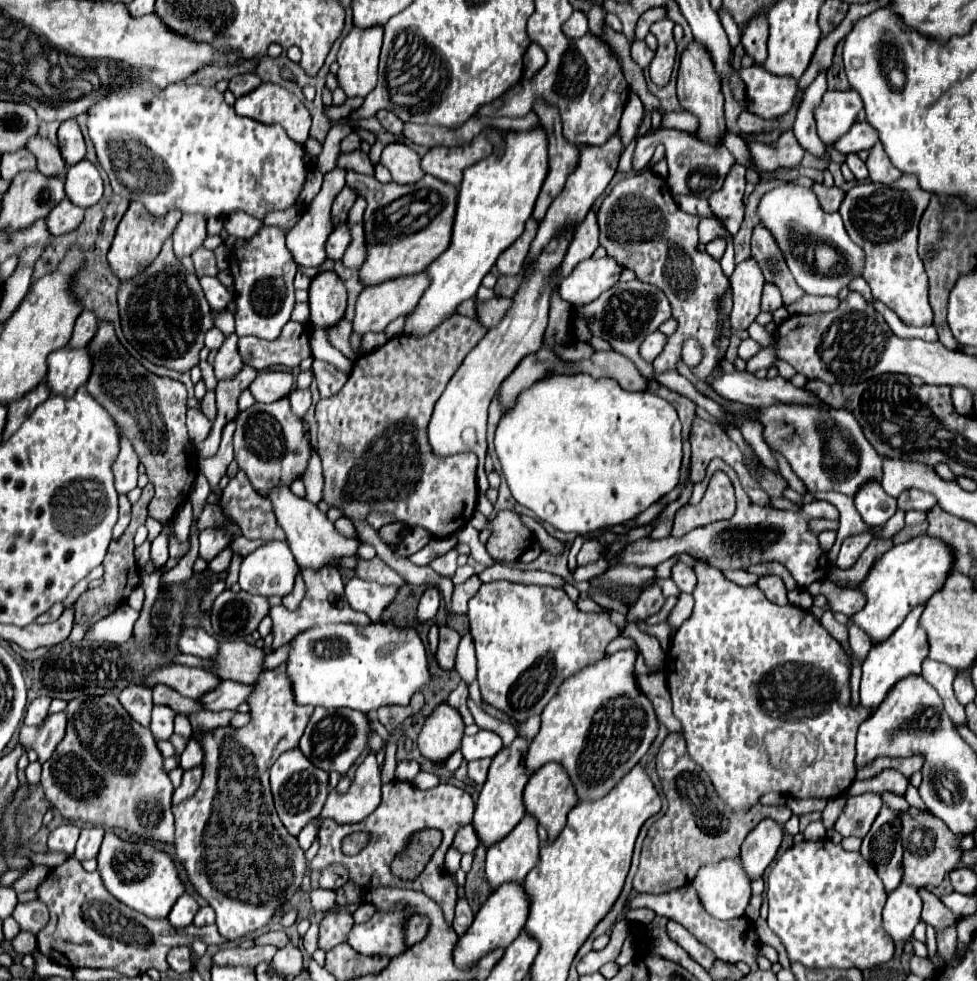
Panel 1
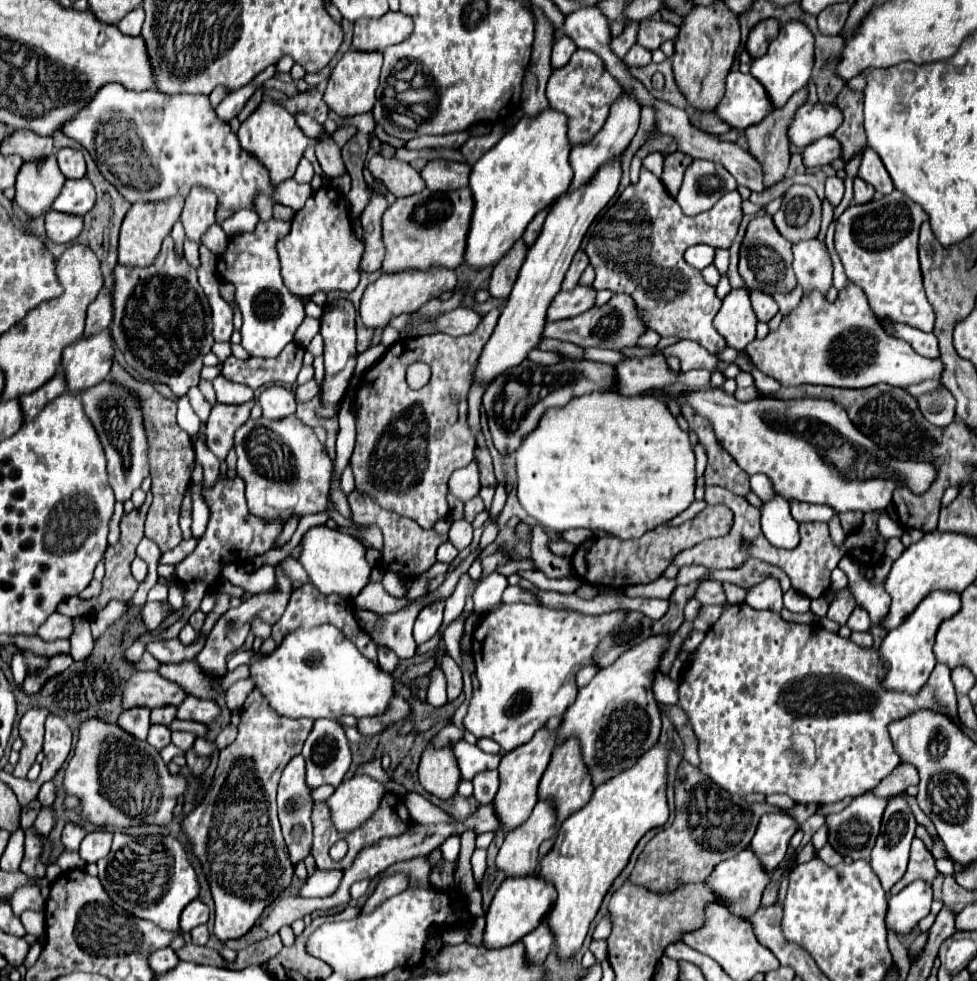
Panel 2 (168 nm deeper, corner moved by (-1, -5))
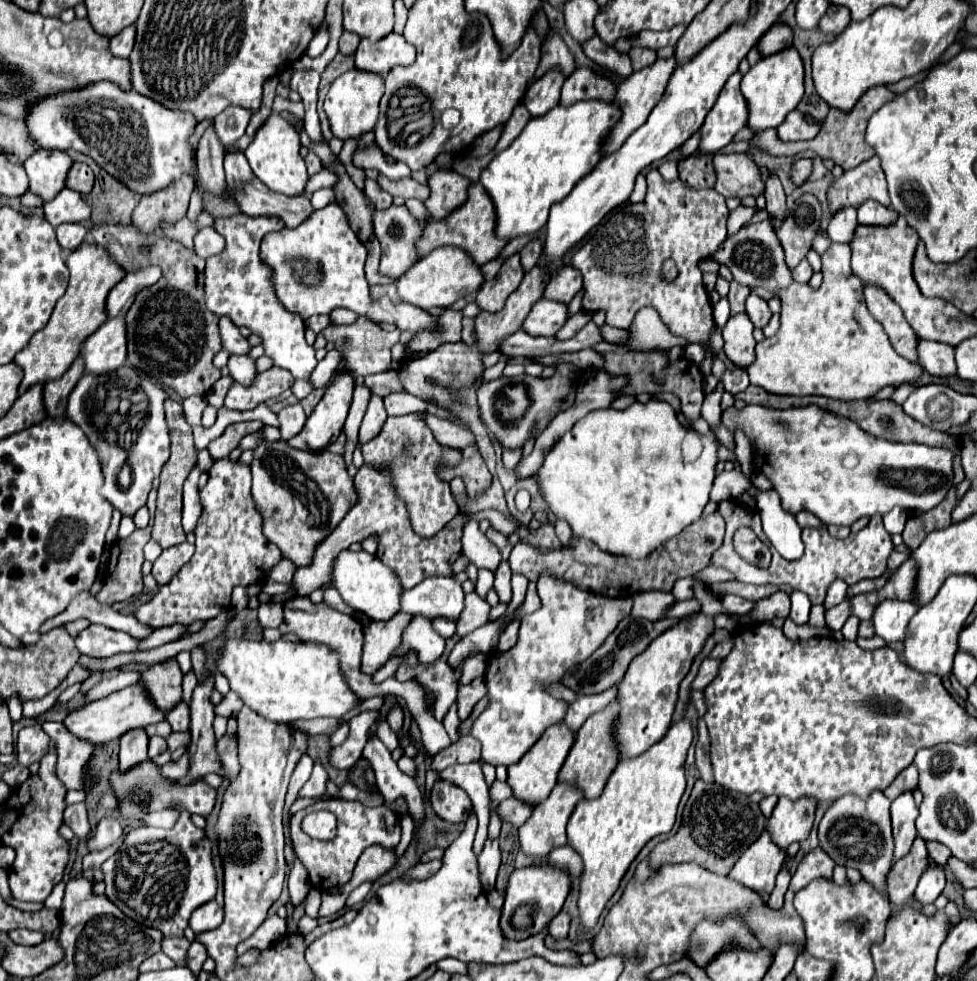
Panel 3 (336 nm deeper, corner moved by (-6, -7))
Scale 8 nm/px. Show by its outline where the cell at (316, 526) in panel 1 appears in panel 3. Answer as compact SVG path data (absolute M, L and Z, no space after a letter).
M340 551L338 557L332 561L332 585L338 589L342 599L356 611L366 613L374 621L386 621L394 613L400 611L400 581L396 579L394 571L386 567L376 555L370 555L368 551Z

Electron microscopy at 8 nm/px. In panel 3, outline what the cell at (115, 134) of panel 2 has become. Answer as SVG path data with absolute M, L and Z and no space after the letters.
M110 81L34 103L26 125L42 149L66 151L72 147L90 155L102 169L140 195L166 189L184 173L196 173L196 149L188 141L198 125L192 113L164 109L158 101L136 91L122 91Z

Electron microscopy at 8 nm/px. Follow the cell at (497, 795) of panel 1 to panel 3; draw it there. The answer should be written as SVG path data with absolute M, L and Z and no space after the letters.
M564 721L548 727L542 733L542 737L532 745L532 749L518 763L508 767L508 773L510 773L508 783L512 787L512 795L516 799L532 805L532 807L540 805L550 795L550 791L554 789L560 765L564 763L564 757L568 755L568 749L572 747L572 741L574 741L574 733L564 725Z

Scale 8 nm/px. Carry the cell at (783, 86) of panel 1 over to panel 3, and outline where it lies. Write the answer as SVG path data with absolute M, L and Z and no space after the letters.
M734 73L726 81L716 105L710 109L702 125L700 151L716 153L724 145L728 145L734 139L734 135L746 125L748 125L748 101L744 101L740 93L740 73Z

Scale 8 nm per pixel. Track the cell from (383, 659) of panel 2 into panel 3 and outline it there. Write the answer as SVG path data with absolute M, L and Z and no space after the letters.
M438 661L432 667L424 667L421 664L402 664L396 671L398 681L410 681L416 679L420 685L426 685L434 691L436 701L434 704L435 718L442 722L450 705L456 701L456 691L460 683L460 669L452 669L446 661Z

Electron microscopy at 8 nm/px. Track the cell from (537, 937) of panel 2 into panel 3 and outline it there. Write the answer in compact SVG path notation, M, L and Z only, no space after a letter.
M560 913L560 915L556 915L556 917L552 919L552 923L548 925L548 933L550 933L556 941L566 939L566 935L568 935L568 923L570 923L570 917L568 917L566 913Z

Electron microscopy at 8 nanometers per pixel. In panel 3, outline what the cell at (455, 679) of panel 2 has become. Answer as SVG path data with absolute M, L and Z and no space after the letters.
M470 681L468 685L460 685L458 687L458 717L466 719L472 711L472 707L486 695L486 687L484 681Z

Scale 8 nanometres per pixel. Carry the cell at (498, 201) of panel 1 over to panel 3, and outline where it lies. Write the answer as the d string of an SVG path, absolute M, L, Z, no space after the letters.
M578 101L570 107L556 105L544 117L532 117L524 131L492 159L480 175L480 183L488 191L496 209L496 237L512 241L542 229L546 225L550 205L562 201L574 189L574 185L596 167L600 161L600 143L608 129L618 121L618 117L620 113L616 105L606 101Z

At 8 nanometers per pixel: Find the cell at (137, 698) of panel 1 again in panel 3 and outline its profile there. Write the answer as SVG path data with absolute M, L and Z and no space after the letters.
M132 729L120 737L120 771L126 771L148 757L148 735L144 729Z

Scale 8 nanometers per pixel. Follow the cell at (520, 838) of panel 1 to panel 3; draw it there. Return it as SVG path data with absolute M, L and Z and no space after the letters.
M558 783L552 789L550 797L546 801L542 801L540 805L536 805L534 811L532 811L532 815L530 815L530 819L518 829L520 849L526 855L530 855L530 857L544 859L550 849L566 845L566 823L568 823L568 817L572 815L572 809L576 807L576 803L580 799L582 799L582 793L578 793L578 789L570 787L568 783Z

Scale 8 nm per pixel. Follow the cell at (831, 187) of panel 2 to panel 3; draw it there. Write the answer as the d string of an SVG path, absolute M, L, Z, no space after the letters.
M842 207L840 211L836 211L832 221L828 223L826 233L836 243L848 243L852 233L854 233L856 223L858 223L856 221L856 209L854 207Z

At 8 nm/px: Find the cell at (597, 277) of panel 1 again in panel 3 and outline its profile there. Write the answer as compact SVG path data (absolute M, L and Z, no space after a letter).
M542 297L528 313L522 329L530 335L556 335L568 321L568 305Z

